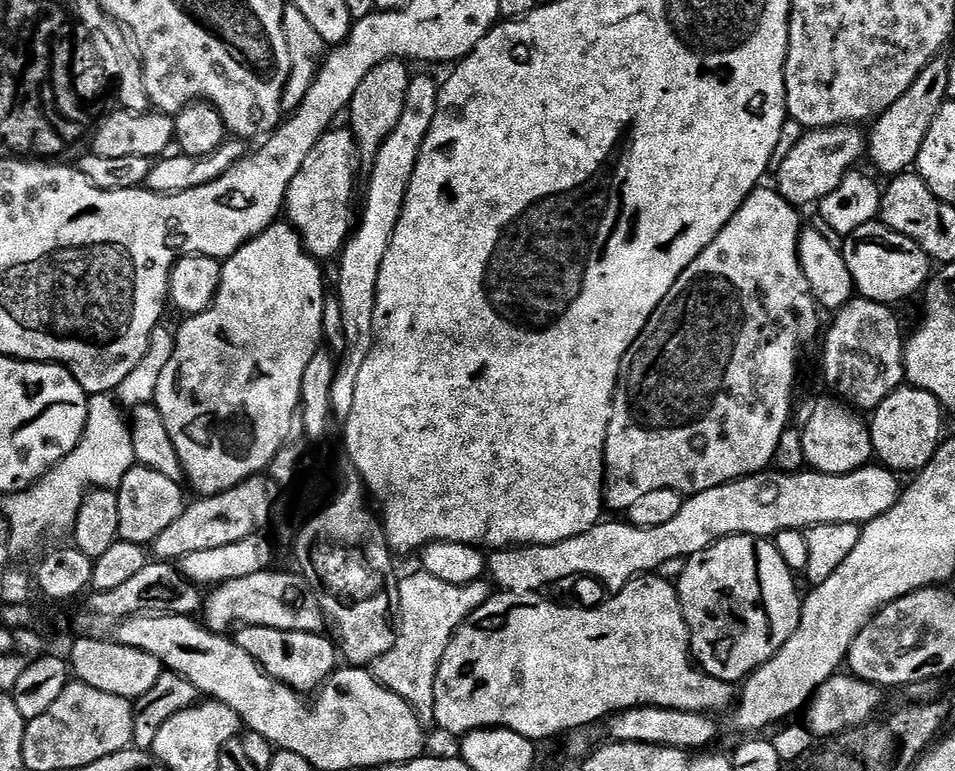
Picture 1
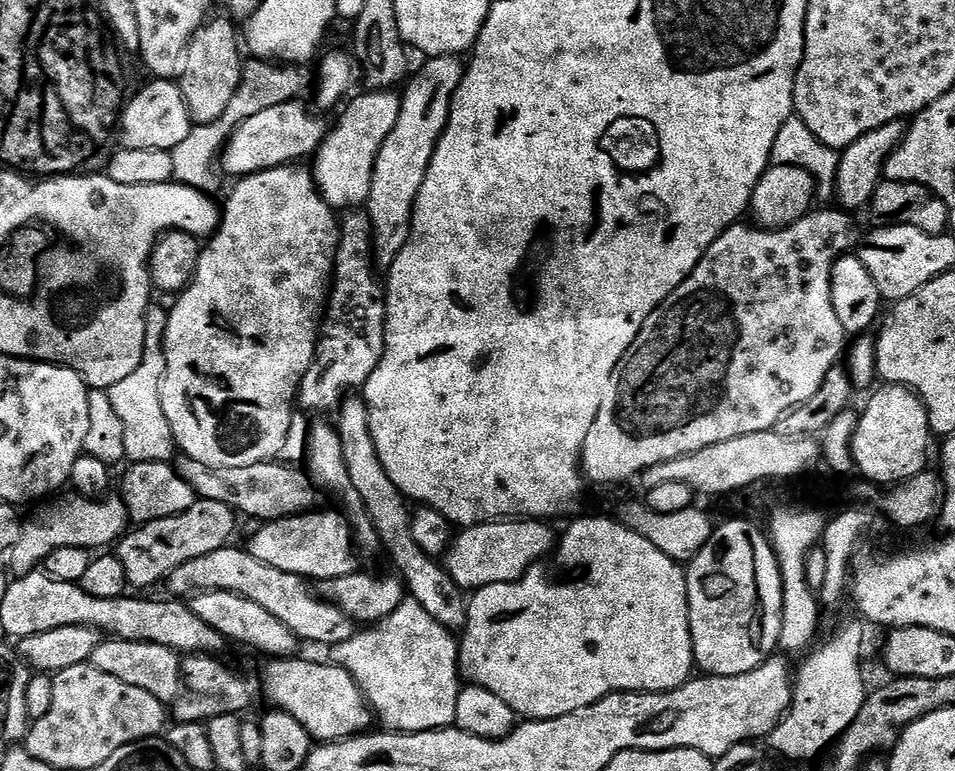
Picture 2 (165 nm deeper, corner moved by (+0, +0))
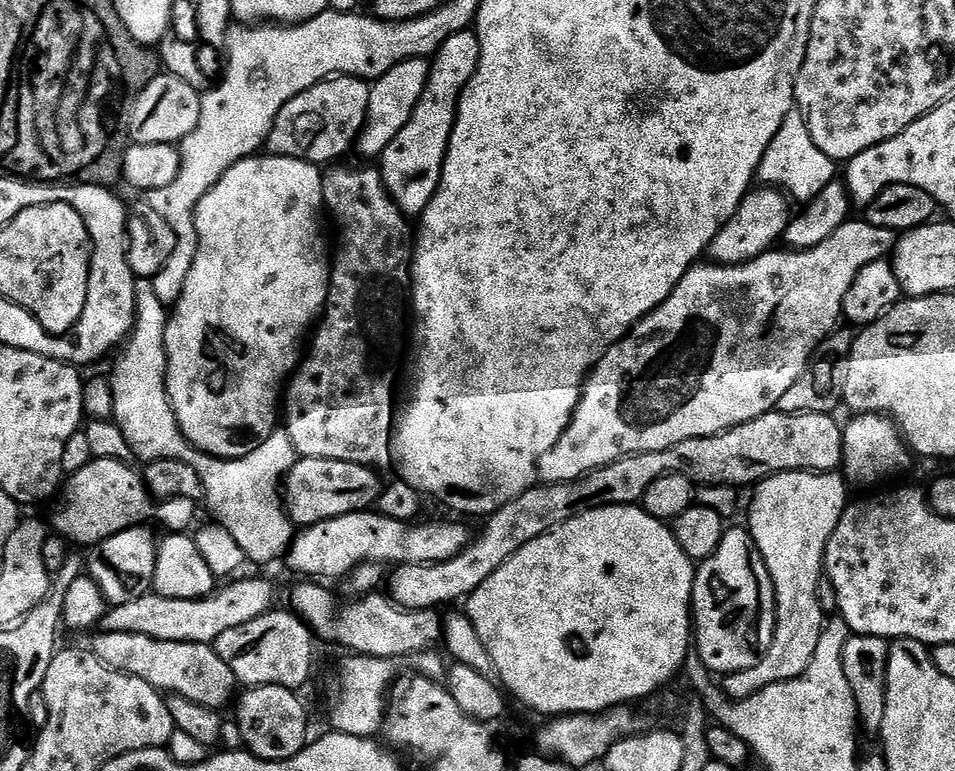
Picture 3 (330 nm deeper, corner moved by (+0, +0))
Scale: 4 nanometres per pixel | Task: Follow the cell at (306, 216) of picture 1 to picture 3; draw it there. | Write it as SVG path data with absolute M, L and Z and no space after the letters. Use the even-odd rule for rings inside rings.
M425 58L407 59L392 67L370 86L370 101L367 102L367 118L357 139L357 149L368 158L381 157L386 147L398 136L406 122L410 120L416 104L424 92L429 77L431 63Z

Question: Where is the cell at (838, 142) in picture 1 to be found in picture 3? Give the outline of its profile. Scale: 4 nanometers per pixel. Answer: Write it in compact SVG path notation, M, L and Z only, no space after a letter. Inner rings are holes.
M760 186L749 191L736 213L724 222L715 238L708 243L707 255L718 264L745 264L758 258L775 245L772 244L775 240L783 237L790 219L788 204L789 197L775 188Z

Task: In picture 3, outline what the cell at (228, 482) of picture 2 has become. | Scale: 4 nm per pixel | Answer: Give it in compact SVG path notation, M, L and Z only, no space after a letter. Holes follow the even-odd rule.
M299 457L282 485L284 510L297 529L303 530L342 514L367 512L379 501L381 473L358 462L338 462L334 458Z

